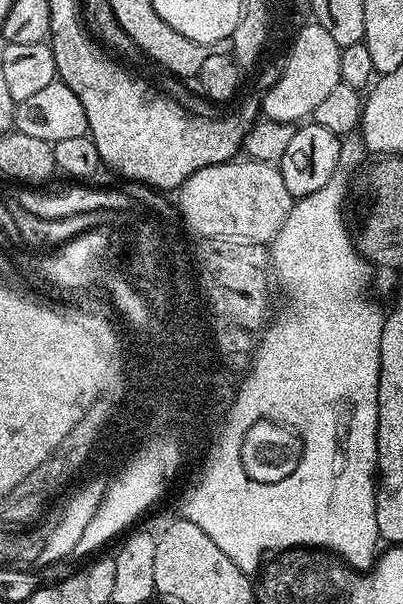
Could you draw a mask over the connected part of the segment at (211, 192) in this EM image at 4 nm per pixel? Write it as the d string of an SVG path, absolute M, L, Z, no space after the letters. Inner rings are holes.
M229 161L198 169L178 188L180 215L192 233L235 234L271 238L282 229L294 197L282 181L279 166L251 161Z

